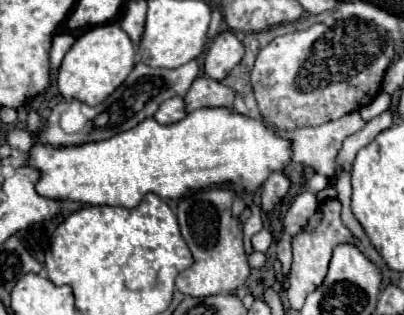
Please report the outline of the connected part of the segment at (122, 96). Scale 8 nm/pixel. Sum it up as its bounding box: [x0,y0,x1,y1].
[40,59,200,145]

